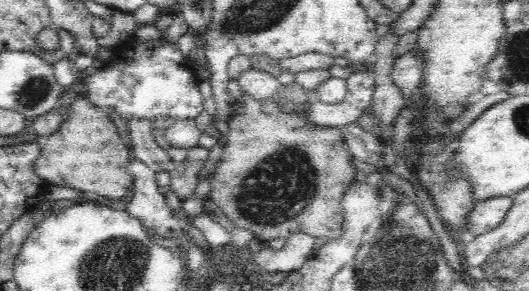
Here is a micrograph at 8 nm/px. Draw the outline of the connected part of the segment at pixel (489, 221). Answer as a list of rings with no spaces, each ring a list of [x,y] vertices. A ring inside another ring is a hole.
[[[512,195],[494,196],[494,198],[480,200],[468,218],[468,227],[470,227],[472,235],[485,234],[496,230],[504,222],[504,218],[508,216],[512,203]]]

